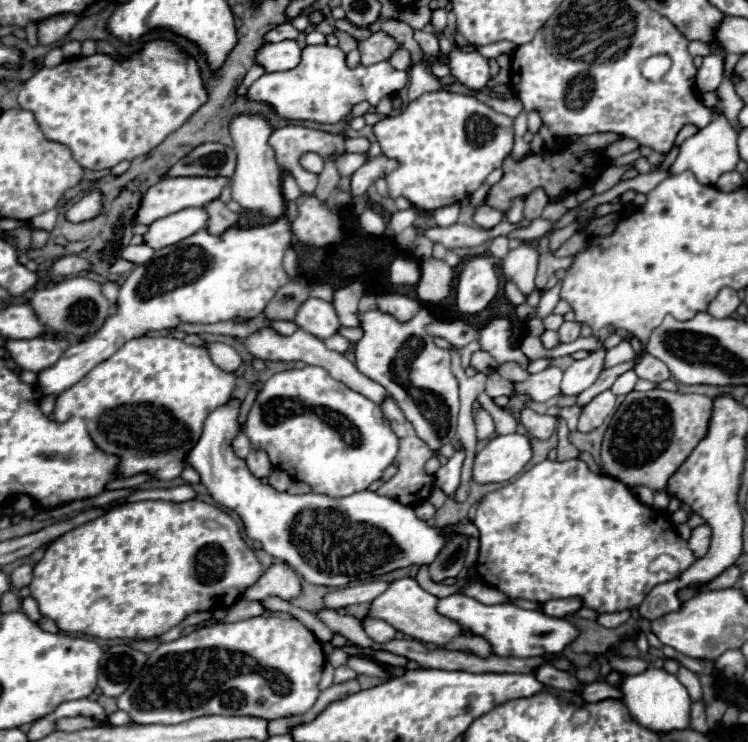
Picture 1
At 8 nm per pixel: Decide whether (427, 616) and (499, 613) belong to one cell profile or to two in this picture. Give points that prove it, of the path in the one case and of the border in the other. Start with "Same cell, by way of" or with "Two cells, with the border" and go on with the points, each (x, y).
Two cells, with the border (439, 599), (437, 605), (438, 614), (458, 622), (458, 624), (461, 624), (474, 634), (484, 636), (490, 642), (494, 654)

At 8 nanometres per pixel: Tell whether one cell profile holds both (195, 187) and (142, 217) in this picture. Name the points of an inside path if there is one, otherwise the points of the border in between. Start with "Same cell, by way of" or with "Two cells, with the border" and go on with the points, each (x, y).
Same cell, by way of (173, 202)

